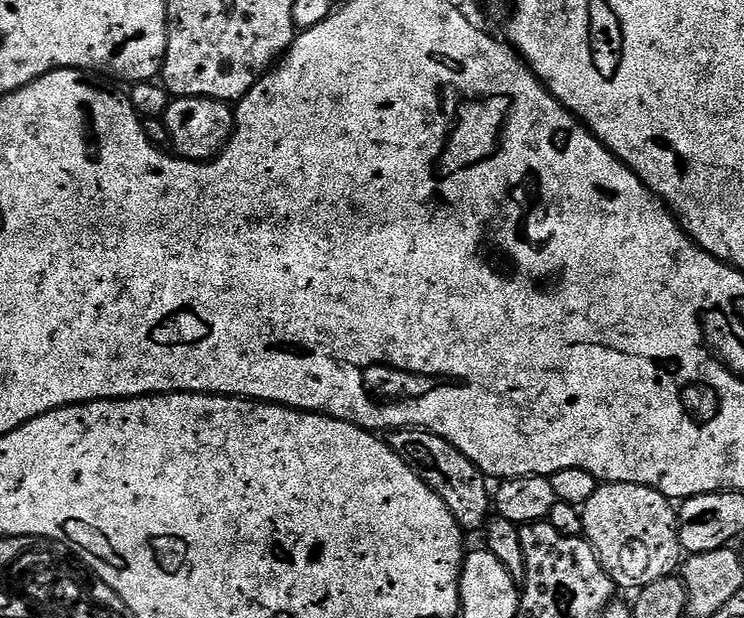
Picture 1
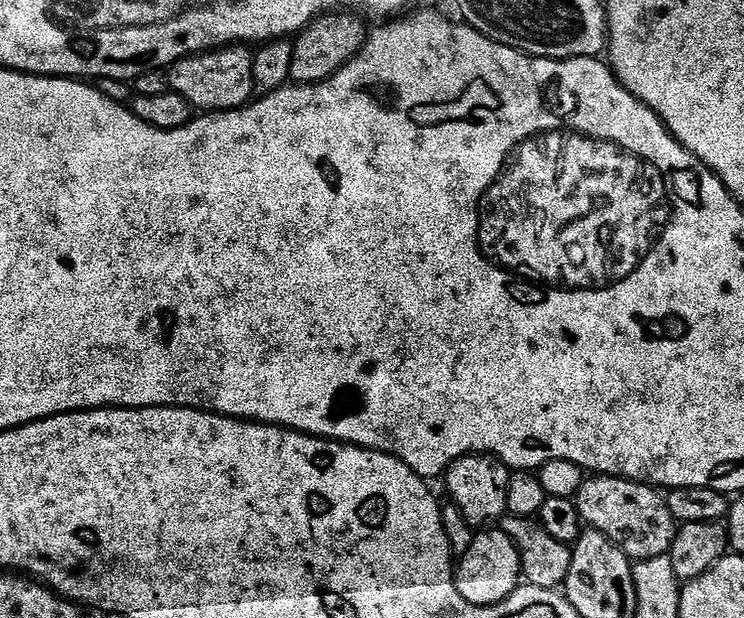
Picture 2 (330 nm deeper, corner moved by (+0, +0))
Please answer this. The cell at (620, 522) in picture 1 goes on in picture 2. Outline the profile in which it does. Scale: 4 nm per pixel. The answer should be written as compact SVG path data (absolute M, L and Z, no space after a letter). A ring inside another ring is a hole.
M593 475L585 479L574 498L581 521L596 529L628 556L632 562L668 555L676 537L677 523L672 519L668 501L653 485L639 484L623 476Z

